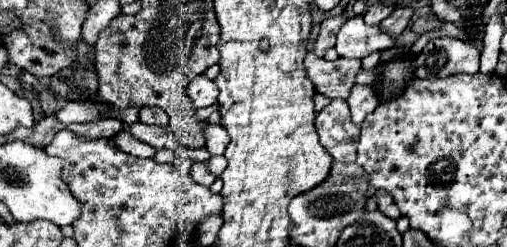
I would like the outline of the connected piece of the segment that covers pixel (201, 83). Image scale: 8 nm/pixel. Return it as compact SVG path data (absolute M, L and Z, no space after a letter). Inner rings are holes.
M198 75L196 79L190 81L188 95L190 95L194 107L210 107L218 99L218 87L206 75Z

